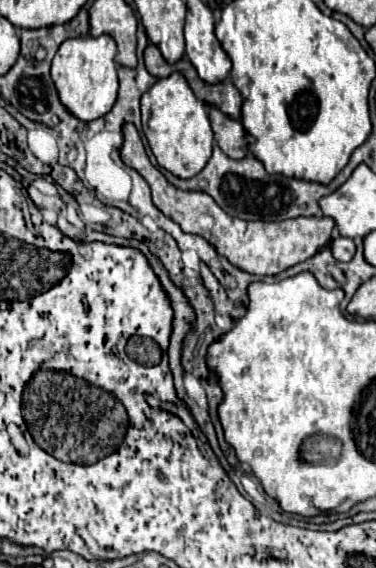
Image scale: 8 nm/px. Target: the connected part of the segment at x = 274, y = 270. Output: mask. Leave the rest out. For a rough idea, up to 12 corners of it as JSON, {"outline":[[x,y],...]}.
{"outline":[[134,124],[122,162],[154,206],[250,274],[274,276],[332,238],[332,218],[246,222],[174,188]]}

